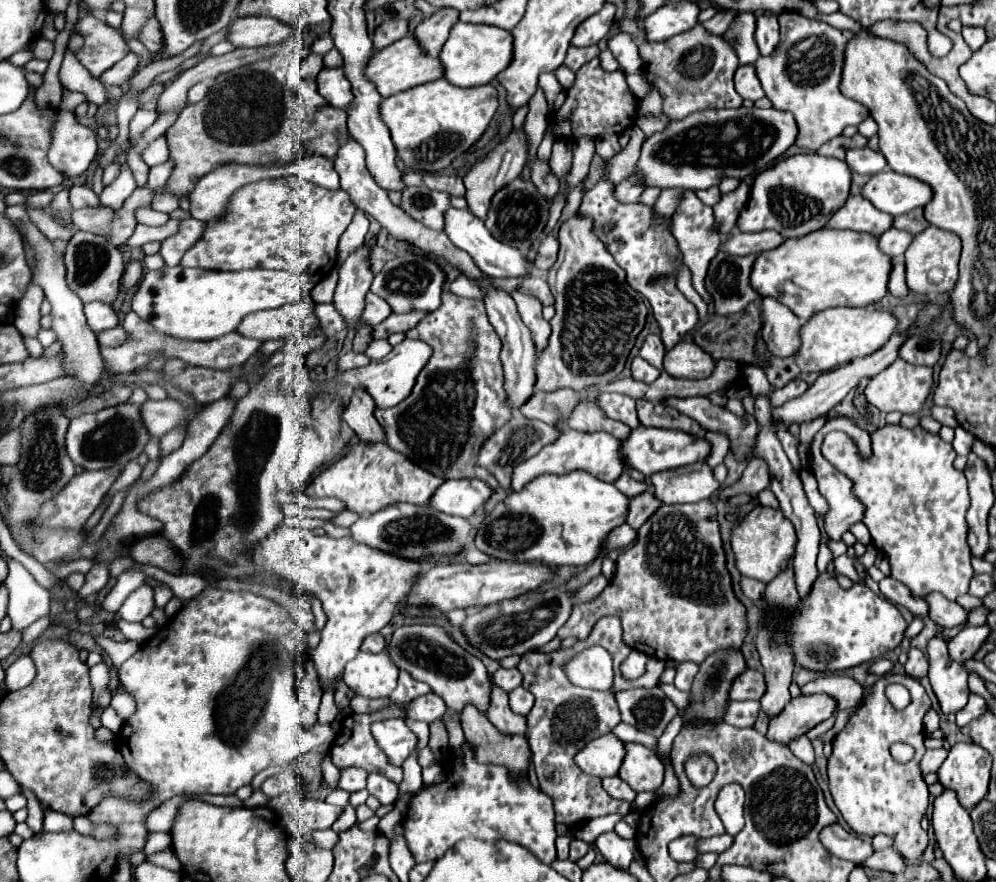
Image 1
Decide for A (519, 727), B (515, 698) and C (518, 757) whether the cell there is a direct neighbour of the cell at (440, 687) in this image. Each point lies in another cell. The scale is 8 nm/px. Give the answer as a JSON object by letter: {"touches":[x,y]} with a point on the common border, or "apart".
{"A":{"touches":[488,698]},"B":"apart","C":{"touches":[473,706]}}

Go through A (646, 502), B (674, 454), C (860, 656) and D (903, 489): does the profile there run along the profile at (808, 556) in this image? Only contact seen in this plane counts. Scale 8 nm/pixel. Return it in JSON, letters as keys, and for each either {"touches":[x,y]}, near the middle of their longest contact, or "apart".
{"A":"apart","B":"apart","C":{"touches":[811,587]},"D":"apart"}

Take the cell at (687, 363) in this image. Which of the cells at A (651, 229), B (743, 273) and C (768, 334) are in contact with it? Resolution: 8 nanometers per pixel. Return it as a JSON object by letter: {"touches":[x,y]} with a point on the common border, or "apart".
{"A":{"touches":[677,343]},"B":"apart","C":"apart"}

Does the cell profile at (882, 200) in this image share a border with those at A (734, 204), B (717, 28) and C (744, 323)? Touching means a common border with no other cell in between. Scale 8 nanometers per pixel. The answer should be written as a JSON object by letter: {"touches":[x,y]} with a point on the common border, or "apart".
{"A":"apart","B":"apart","C":"apart"}

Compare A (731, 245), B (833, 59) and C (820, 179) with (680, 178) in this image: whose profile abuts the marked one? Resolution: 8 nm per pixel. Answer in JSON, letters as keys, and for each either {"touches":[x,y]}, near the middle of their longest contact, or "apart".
{"A":"apart","B":{"touches":[793,118]},"C":{"touches":[767,167]}}

